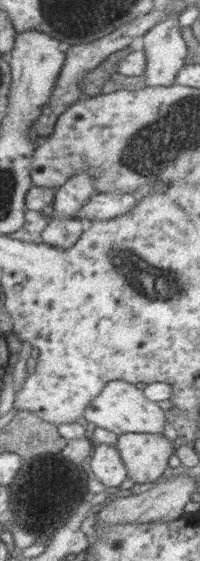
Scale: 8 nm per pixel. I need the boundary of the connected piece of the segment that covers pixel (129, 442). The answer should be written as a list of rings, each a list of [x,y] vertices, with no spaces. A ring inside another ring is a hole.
[[[125,433],[118,435],[116,447],[128,470],[128,476],[137,483],[154,483],[168,471],[169,458],[176,450],[169,439],[163,434]]]

